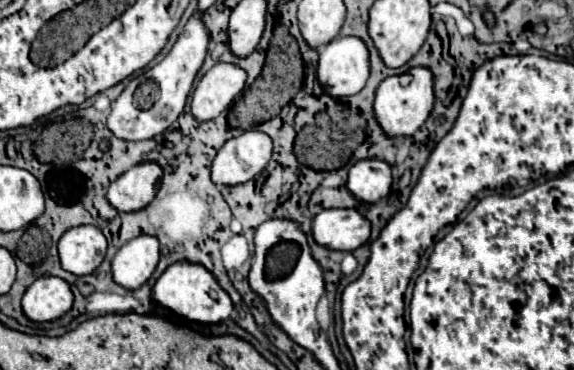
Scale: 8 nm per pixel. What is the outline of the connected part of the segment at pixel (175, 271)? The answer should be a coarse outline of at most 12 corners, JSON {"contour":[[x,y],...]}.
{"contour":[[171,264],[153,302],[199,324],[229,320],[233,302],[203,266]]}

